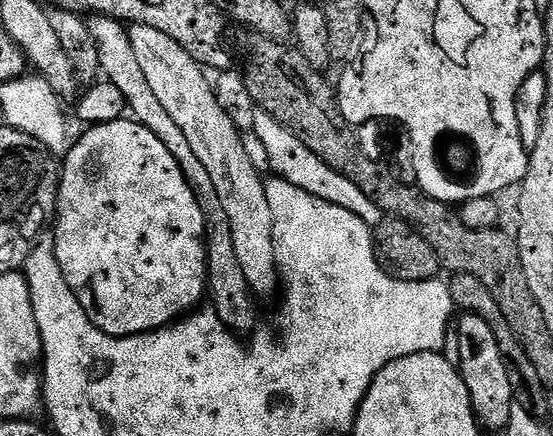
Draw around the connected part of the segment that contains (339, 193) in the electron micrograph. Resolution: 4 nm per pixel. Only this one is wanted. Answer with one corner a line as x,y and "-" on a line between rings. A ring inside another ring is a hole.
256,110
252,130
265,148
267,159
273,169
271,171
276,176
283,177
287,182
309,191
310,194
317,195
318,198
325,199
326,202
336,203
339,207
353,211
369,226
377,227
385,219
383,209
371,197
365,195
364,191
347,176
325,163
315,152
306,147
295,133
289,131
269,112

